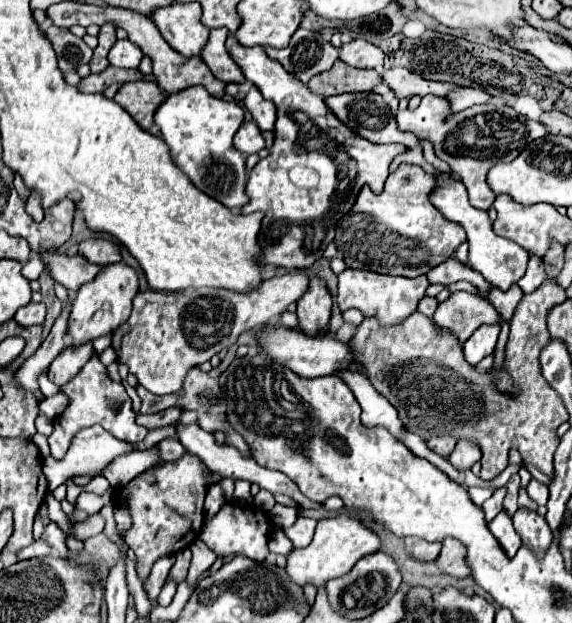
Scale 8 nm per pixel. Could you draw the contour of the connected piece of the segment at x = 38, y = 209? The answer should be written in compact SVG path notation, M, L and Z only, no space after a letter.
M31 191L28 200L26 201L26 211L37 223L41 222L44 218L44 210L40 204L40 195L36 191Z

